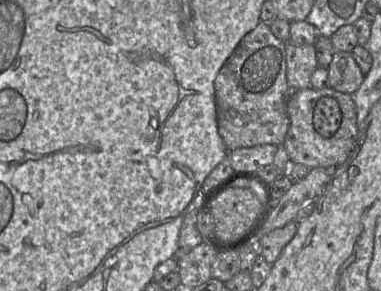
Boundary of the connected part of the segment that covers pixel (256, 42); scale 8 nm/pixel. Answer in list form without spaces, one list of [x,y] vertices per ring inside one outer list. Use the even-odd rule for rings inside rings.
[[[260,21],[241,39],[215,77],[214,88],[218,132],[228,151],[264,144],[283,146],[290,125],[287,102],[292,90],[287,81],[286,43],[274,36],[269,23]]]

